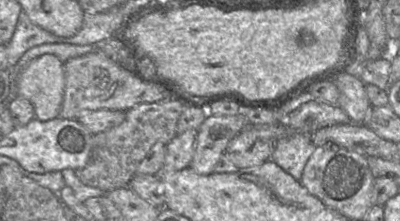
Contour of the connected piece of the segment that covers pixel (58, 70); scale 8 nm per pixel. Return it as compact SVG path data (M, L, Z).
M44 54L32 60L17 77L19 96L31 102L34 107L35 118L40 121L59 117L65 90L63 65L54 54Z

